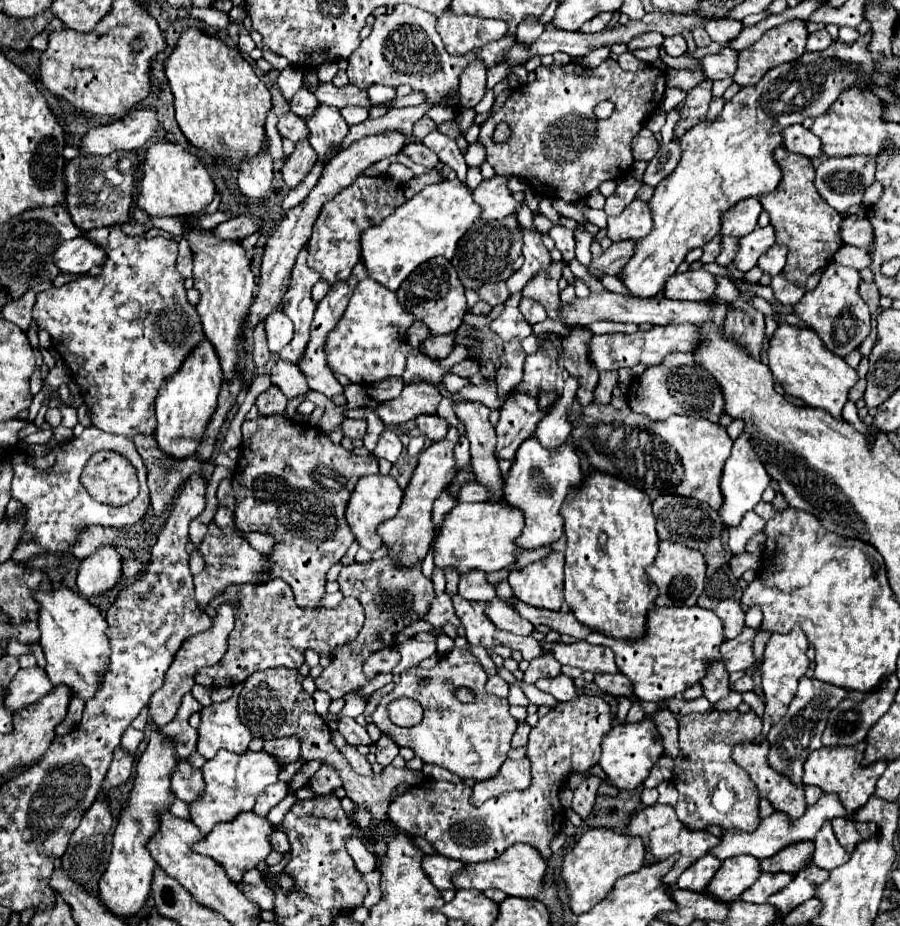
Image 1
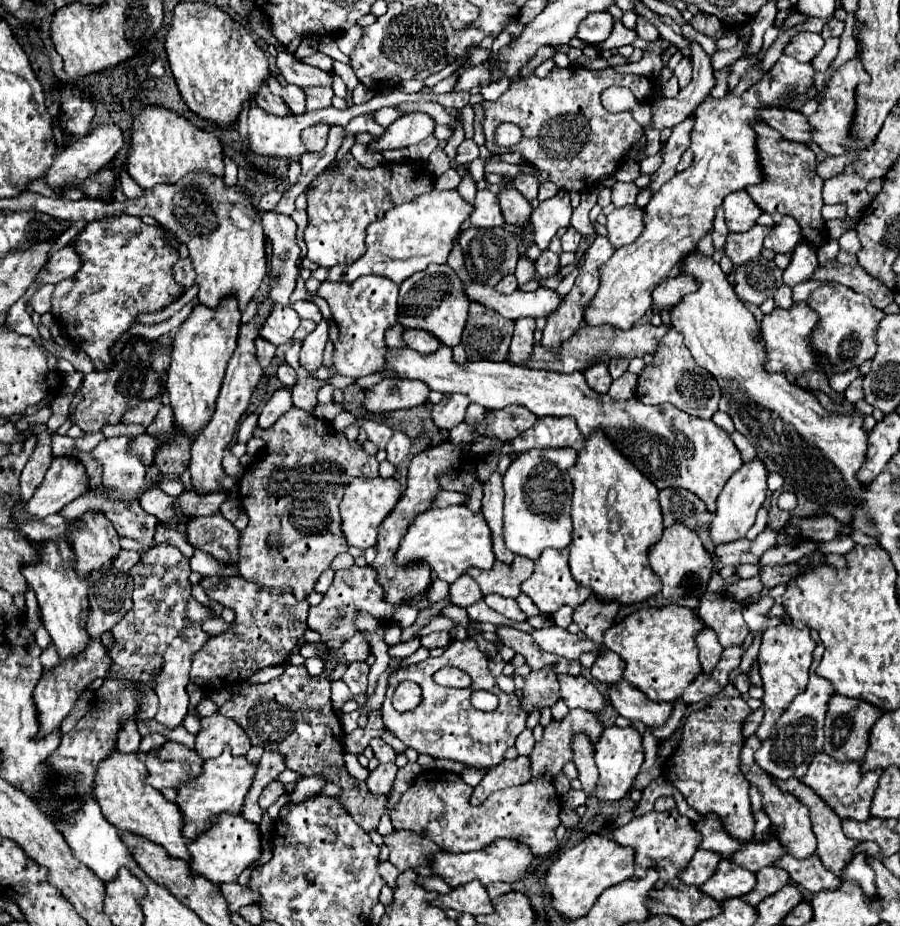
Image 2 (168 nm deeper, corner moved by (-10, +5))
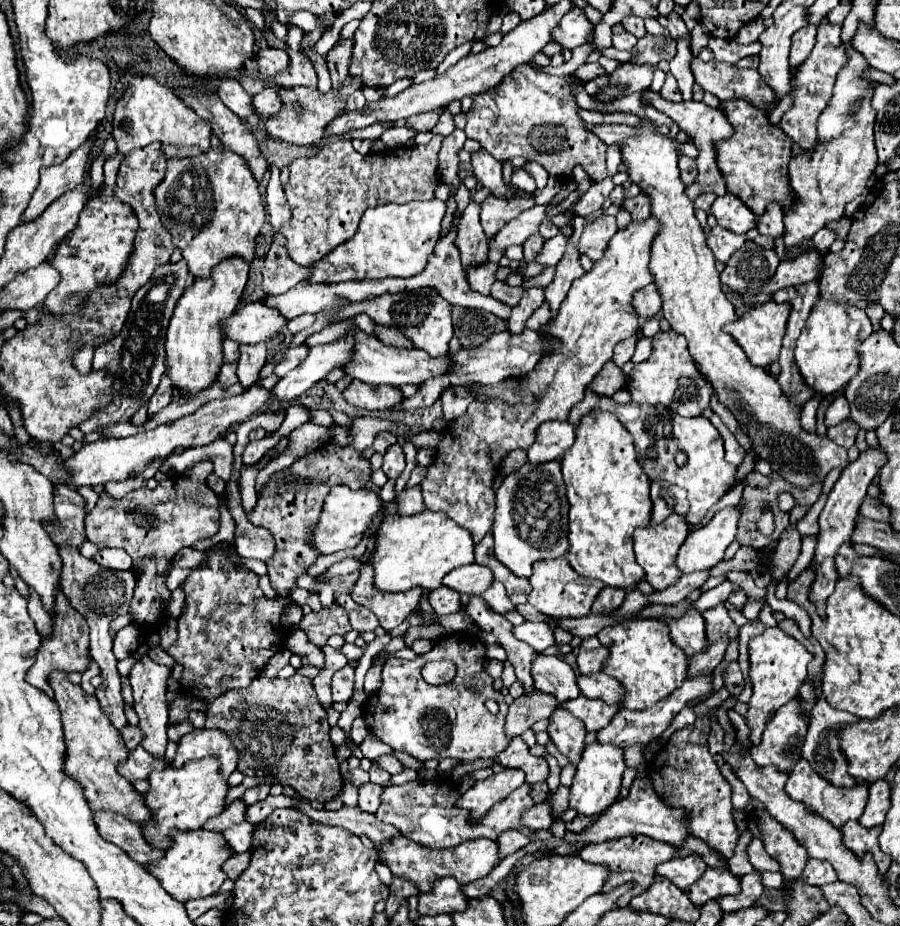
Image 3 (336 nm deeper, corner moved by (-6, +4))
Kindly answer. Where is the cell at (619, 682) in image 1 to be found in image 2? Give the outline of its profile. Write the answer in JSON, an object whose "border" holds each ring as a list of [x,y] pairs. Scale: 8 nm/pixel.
{"border":[[[606,649],[606,653],[602,653],[596,663],[592,665],[592,677],[600,683],[608,683],[608,685],[614,685],[622,679],[622,673],[624,673],[624,661],[610,649]]]}

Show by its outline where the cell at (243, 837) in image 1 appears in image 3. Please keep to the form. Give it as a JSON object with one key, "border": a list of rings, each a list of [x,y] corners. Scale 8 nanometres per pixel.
{"border":[[[174,830],[172,834],[172,846],[166,850],[166,854],[160,860],[148,862],[146,870],[160,880],[164,890],[170,892],[170,896],[178,902],[188,902],[196,898],[210,896],[220,888],[220,884],[226,880],[226,874],[220,870],[220,866],[232,856],[232,850],[228,848],[222,832],[208,832],[208,830],[194,830],[194,832],[180,832]]]}

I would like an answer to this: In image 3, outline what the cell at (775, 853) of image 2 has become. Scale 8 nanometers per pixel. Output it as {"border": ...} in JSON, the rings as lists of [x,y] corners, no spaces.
{"border":[[[688,836],[686,842],[678,846],[678,856],[686,856],[686,854],[698,854],[708,866],[722,866],[722,868],[728,866],[726,862],[722,862],[722,858],[718,858],[718,854],[710,850],[710,846],[706,846],[700,838],[694,836]]]}

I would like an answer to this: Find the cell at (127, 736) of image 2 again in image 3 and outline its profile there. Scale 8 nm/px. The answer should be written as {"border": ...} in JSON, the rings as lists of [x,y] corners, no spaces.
{"border":[[[60,544],[58,552],[62,556],[62,590],[64,594],[70,598],[72,606],[86,618],[88,626],[90,626],[90,654],[94,658],[94,662],[100,666],[100,676],[102,676],[102,684],[96,688],[96,698],[100,700],[100,706],[104,710],[104,714],[110,718],[114,728],[122,728],[126,726],[126,716],[124,716],[124,698],[122,698],[122,682],[120,682],[120,674],[116,670],[118,660],[114,658],[112,652],[112,636],[110,636],[110,622],[116,616],[122,616],[128,612],[130,608],[130,600],[134,596],[134,586],[136,586],[136,578],[130,572],[116,572],[116,570],[106,570],[102,566],[98,566],[96,562],[84,558],[76,546],[68,546],[68,544]]]}

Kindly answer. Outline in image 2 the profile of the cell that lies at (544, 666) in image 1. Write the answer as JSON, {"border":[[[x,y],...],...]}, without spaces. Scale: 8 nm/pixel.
{"border":[[[552,665],[532,671],[526,677],[526,685],[524,685],[524,701],[522,707],[530,713],[536,707],[552,707],[560,693],[558,693],[558,681],[556,681],[556,671]]]}

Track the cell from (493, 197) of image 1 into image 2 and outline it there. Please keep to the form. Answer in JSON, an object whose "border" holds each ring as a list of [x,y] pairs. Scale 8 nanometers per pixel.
{"border":[[[482,189],[476,193],[476,203],[474,203],[474,213],[470,215],[470,221],[474,227],[496,227],[504,225],[502,209],[498,203],[498,195]]]}

